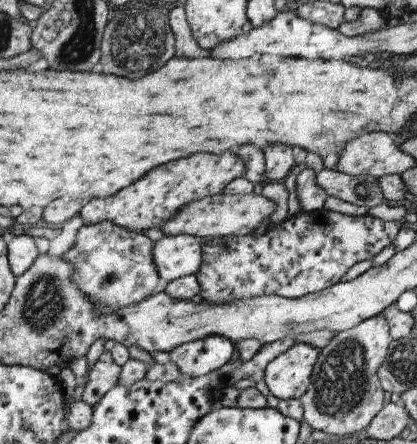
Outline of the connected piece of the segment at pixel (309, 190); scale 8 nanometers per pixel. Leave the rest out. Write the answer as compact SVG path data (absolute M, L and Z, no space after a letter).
M309 167L303 169L296 179L296 193L301 213L322 211L327 193L317 185L317 174Z

